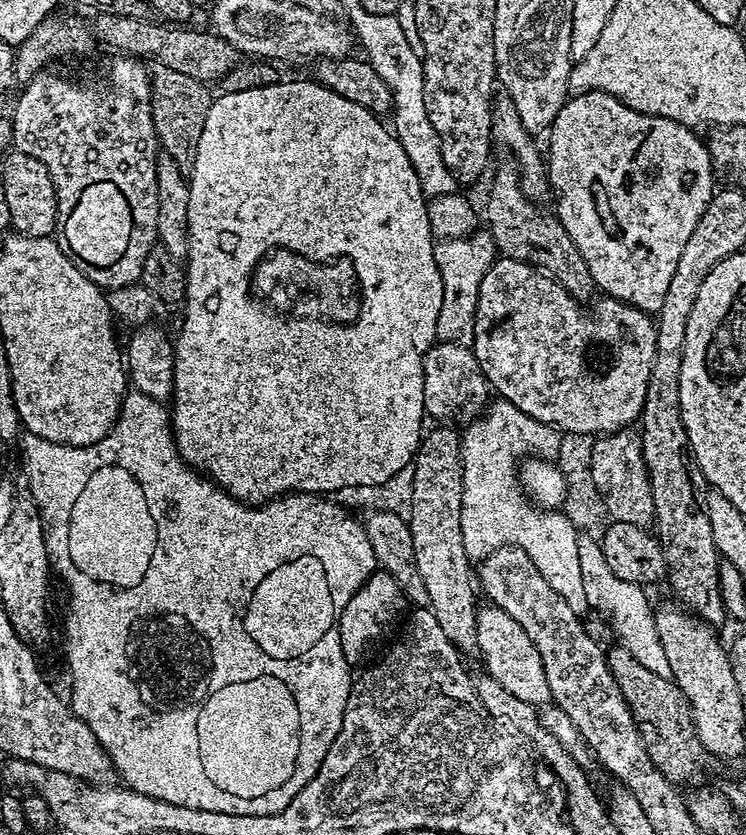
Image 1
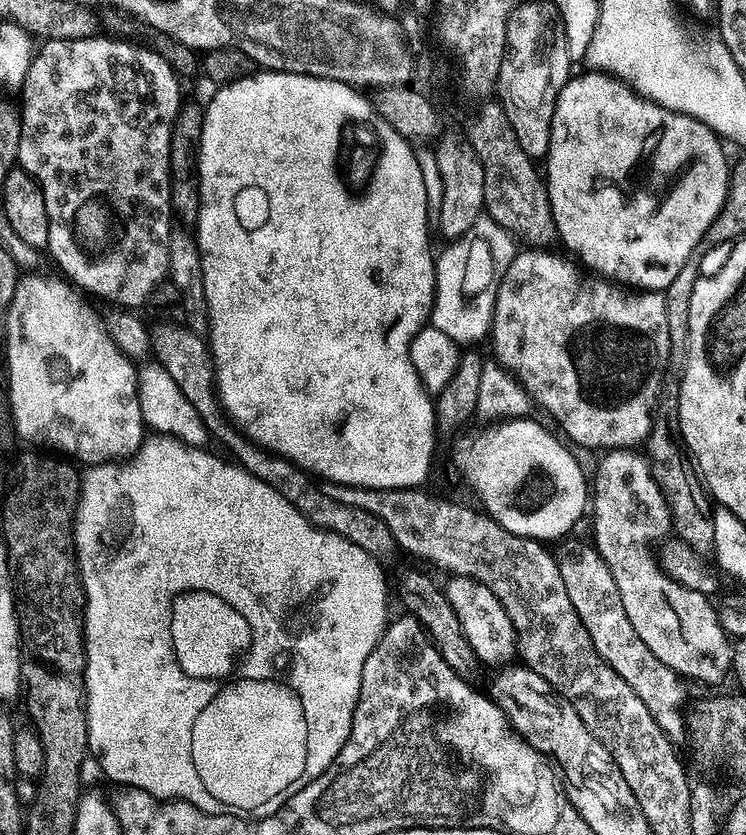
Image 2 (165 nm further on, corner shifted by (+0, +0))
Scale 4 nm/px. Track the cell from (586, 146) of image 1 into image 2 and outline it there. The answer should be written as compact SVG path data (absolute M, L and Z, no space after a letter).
M584 70L581 76L573 75L565 84L563 92L558 94L547 153L549 157L556 156L556 176L550 178L548 176L546 180L549 202L553 207L552 223L555 235L560 235L561 242L569 248L567 251L585 269L609 281L631 286L636 290L663 290L670 286L670 282L674 282L674 278L678 278L678 270L686 266L686 258L690 258L690 254L696 251L698 242L706 234L714 218L718 218L728 197L730 160L724 157L725 145L721 137L710 131L705 124L684 116L681 112L672 112L669 108L663 108L661 104L648 100L635 90L620 92L623 88L626 88L626 84L619 76L601 70Z

